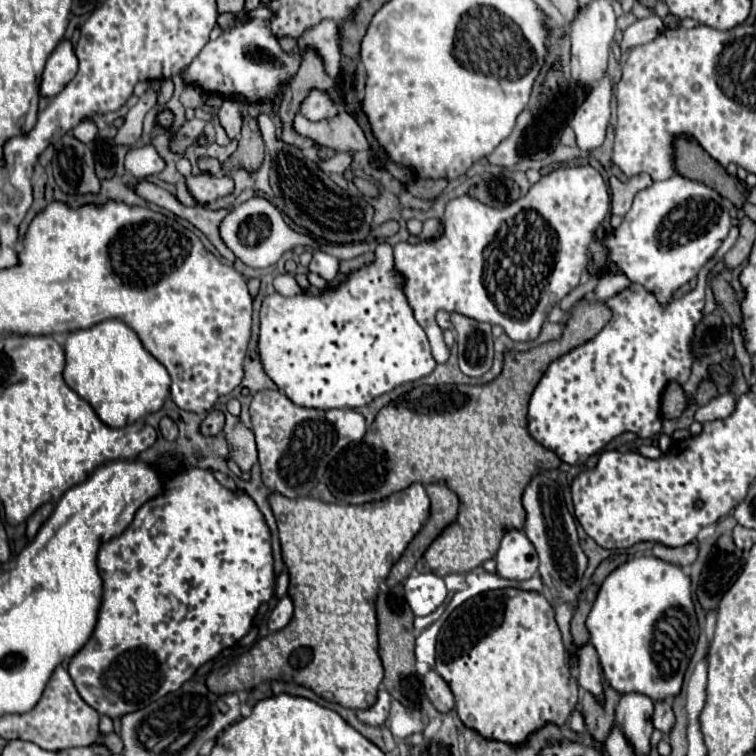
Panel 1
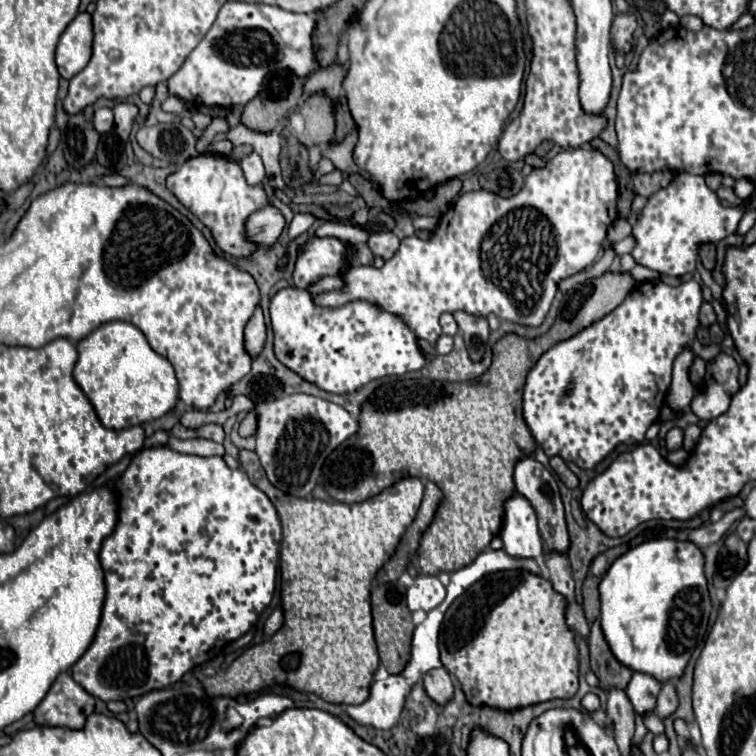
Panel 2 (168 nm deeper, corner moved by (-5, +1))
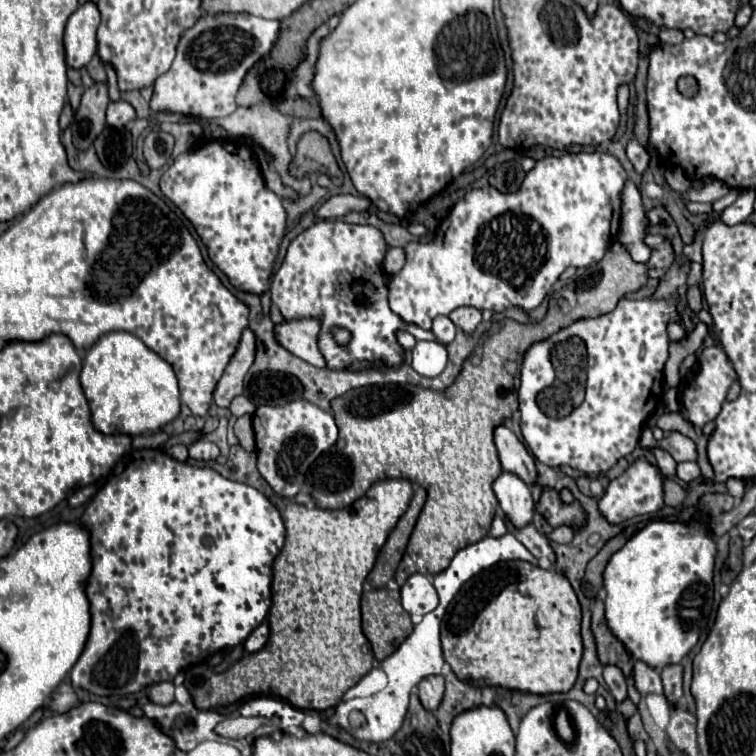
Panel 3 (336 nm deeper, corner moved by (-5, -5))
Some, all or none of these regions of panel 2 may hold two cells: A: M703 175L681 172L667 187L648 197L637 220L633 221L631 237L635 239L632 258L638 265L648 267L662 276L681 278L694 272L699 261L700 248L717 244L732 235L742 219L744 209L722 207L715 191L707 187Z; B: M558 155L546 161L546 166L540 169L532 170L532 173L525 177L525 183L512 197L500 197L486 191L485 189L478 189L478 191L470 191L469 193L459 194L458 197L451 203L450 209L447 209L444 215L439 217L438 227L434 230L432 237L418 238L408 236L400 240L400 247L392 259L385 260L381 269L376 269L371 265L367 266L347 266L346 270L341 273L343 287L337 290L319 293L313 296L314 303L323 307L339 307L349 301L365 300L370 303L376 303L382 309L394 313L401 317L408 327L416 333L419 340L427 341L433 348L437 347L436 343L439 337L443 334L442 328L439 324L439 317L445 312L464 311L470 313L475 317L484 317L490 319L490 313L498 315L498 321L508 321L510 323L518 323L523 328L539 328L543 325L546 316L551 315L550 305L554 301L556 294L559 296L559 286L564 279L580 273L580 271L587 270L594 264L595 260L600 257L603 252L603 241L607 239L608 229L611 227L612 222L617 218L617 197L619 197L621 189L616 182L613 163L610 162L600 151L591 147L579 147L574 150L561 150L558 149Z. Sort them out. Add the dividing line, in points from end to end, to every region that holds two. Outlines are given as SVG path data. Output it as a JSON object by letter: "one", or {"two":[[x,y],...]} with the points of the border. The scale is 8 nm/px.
{"A":"one","B":"one"}

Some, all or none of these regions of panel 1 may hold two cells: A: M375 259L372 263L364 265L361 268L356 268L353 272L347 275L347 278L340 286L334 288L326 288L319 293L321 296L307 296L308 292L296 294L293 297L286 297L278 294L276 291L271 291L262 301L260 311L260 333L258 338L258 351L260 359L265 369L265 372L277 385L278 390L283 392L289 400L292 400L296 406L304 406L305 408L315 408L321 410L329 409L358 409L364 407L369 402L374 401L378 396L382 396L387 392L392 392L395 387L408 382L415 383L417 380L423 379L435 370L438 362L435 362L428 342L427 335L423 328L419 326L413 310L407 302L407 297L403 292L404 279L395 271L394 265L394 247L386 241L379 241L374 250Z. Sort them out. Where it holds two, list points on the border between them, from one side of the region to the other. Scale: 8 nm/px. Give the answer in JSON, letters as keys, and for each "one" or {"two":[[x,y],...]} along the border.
{"A":"one"}

